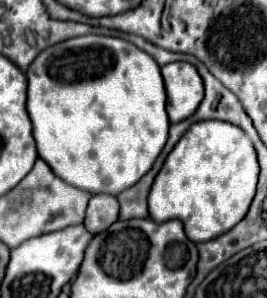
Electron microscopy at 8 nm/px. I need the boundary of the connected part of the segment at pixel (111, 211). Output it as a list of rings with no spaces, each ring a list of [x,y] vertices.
[[[93,195],[87,207],[85,227],[91,235],[97,235],[97,231],[105,231],[105,227],[111,227],[119,219],[119,203],[113,195]]]

